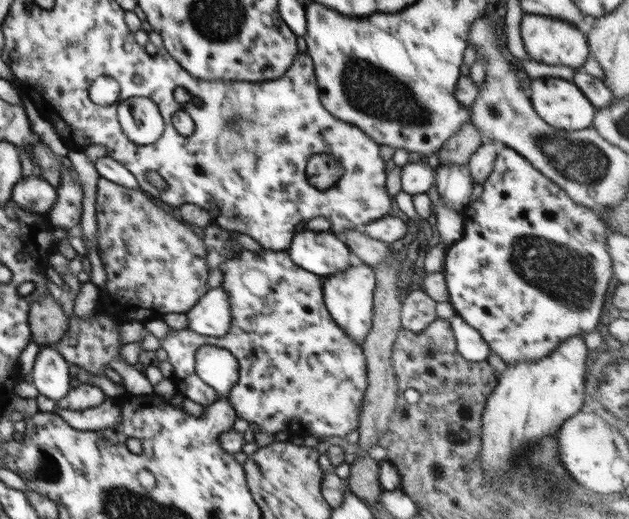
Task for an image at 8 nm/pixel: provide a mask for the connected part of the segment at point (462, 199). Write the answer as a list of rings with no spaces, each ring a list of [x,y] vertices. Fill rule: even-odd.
[[[442,164],[435,168],[436,186],[447,206],[463,212],[476,185],[468,165]]]

